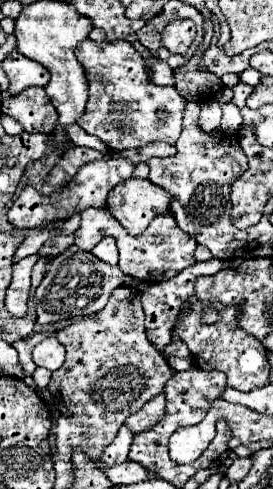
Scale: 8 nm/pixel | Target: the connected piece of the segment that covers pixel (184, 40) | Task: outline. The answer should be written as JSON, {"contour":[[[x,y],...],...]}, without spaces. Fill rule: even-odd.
{"contour":[[[174,20],[162,30],[162,46],[168,52],[184,54],[188,52],[192,40],[196,38],[196,24],[192,20]]]}

